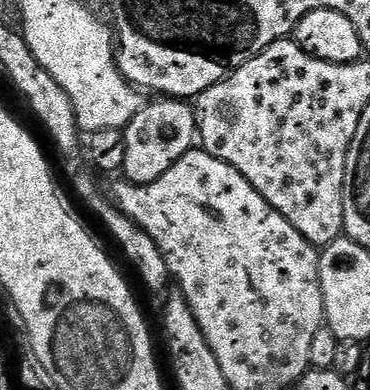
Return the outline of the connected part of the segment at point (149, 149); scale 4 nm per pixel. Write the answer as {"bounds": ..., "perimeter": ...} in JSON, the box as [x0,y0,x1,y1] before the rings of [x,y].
{"bounds":[122,99,196,185],"perimeter":[[[154,99],[154,102],[143,104],[142,110],[131,119],[124,130],[124,167],[122,173],[125,180],[134,185],[147,185],[164,171],[168,171],[181,159],[185,153],[191,152],[196,145],[196,113],[193,108],[190,109],[185,100],[182,99]]]}

